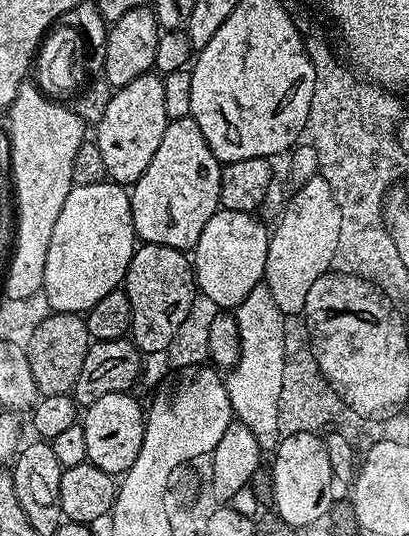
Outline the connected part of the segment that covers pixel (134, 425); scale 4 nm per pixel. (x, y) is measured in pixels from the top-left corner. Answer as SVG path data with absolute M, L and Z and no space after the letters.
M129 391L103 395L103 399L95 399L95 403L84 410L80 424L83 435L87 438L87 461L88 464L99 467L99 471L124 475L131 463L135 463L139 447L143 447L146 410L133 395Z

